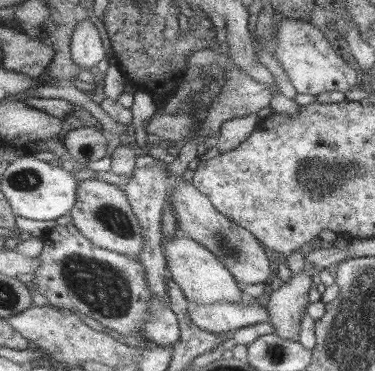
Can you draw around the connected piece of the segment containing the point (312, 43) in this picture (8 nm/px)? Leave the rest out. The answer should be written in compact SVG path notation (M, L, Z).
M279 27L276 33L277 60L299 94L321 95L327 91L347 93L359 83L359 73L349 66L327 41L328 33L317 27Z

